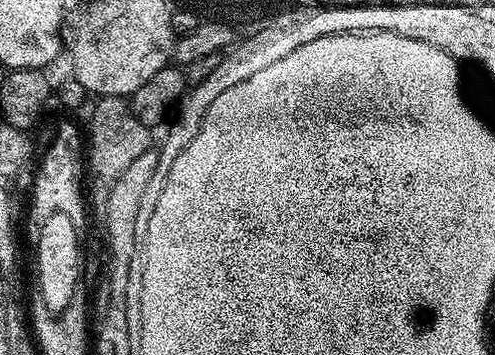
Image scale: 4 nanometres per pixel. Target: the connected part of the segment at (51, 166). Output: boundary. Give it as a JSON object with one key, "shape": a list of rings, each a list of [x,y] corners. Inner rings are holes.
{"shape":[[[64,122],[61,124],[60,127],[56,130],[56,139],[53,140],[52,143],[48,146],[48,151],[44,154],[44,159],[40,162],[40,171],[36,174],[36,183],[32,186],[32,214],[36,217],[36,220],[43,220],[49,218],[50,216],[54,216],[55,214],[65,214],[66,216],[70,216],[70,220],[74,220],[76,223],[80,224],[83,223],[84,218],[84,198],[86,202],[86,194],[80,191],[80,181],[84,178],[84,170],[86,174],[86,142],[85,139],[82,137],[82,130],[75,126],[72,122]]]}

